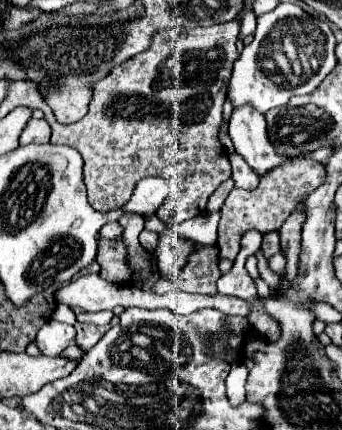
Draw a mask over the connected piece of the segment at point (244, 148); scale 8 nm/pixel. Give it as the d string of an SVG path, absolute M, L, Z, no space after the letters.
M247 103L245 107L241 105L233 109L231 119L229 119L229 137L235 145L235 151L259 175L287 161L287 159L281 159L281 155L273 151L273 145L269 145L265 117L257 109L253 109L251 103Z

